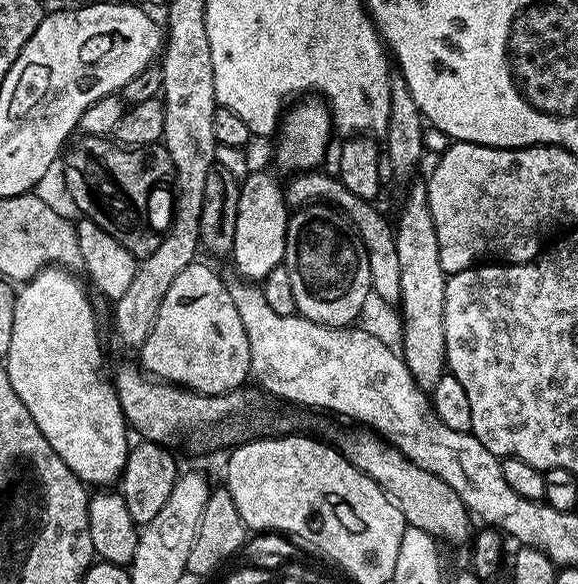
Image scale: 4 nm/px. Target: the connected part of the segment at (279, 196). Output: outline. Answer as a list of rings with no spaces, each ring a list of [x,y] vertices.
[[[255,170],[241,180],[238,188],[238,204],[236,205],[236,241],[232,252],[234,267],[241,278],[246,281],[261,281],[272,273],[272,269],[283,266],[286,258],[286,230],[290,224],[288,204],[281,182],[277,183],[266,171]]]

